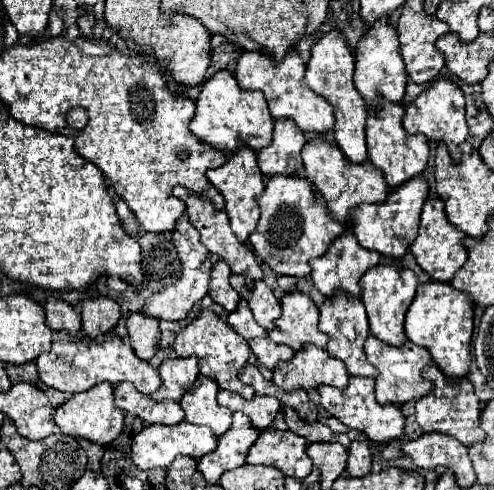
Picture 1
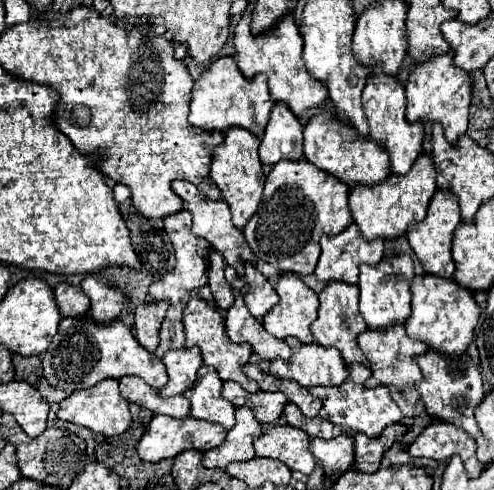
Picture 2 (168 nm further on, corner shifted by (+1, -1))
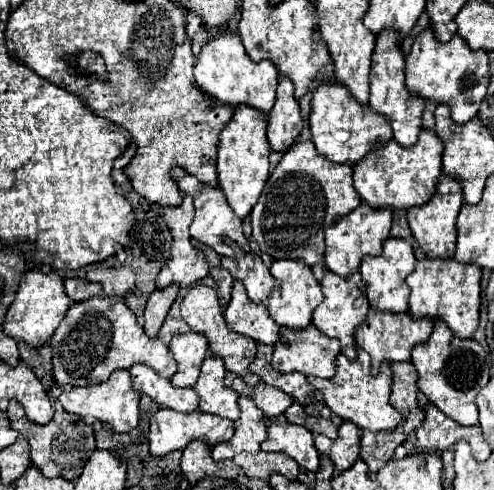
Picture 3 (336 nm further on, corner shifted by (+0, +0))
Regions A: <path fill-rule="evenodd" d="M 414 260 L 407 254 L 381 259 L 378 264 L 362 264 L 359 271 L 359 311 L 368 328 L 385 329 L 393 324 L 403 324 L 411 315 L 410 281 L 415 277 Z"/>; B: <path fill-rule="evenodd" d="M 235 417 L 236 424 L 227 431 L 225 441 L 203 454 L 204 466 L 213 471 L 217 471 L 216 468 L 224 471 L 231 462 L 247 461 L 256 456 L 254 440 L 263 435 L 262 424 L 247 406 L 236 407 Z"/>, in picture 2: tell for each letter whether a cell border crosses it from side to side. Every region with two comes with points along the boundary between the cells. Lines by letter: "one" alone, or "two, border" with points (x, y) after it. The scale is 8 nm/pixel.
A: one
B: one

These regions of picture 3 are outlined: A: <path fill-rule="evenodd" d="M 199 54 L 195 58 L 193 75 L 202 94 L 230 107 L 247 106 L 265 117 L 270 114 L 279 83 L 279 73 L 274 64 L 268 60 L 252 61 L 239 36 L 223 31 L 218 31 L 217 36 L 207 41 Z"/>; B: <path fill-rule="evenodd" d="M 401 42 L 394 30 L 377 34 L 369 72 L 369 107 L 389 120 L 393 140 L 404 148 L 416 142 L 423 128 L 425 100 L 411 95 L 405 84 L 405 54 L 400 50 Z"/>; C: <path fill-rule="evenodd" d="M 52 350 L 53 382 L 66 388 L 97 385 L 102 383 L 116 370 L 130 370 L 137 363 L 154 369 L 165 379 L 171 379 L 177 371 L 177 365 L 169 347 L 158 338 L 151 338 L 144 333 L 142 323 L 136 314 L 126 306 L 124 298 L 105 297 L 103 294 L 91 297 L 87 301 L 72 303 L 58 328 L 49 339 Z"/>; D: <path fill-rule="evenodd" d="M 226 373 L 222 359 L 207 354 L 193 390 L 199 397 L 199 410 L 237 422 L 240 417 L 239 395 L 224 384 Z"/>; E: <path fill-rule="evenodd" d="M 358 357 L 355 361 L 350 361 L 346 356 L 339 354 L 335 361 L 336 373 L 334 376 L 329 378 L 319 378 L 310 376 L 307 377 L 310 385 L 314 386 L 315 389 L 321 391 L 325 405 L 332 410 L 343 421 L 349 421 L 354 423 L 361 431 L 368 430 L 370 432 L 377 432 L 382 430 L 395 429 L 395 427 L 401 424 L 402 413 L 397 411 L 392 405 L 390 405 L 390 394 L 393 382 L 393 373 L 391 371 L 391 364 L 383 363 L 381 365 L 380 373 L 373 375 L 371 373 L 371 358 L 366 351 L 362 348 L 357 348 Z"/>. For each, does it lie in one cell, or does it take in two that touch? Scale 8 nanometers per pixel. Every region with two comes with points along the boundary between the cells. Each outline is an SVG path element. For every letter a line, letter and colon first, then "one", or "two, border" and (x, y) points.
A: one
B: one
C: one
D: one
E: one

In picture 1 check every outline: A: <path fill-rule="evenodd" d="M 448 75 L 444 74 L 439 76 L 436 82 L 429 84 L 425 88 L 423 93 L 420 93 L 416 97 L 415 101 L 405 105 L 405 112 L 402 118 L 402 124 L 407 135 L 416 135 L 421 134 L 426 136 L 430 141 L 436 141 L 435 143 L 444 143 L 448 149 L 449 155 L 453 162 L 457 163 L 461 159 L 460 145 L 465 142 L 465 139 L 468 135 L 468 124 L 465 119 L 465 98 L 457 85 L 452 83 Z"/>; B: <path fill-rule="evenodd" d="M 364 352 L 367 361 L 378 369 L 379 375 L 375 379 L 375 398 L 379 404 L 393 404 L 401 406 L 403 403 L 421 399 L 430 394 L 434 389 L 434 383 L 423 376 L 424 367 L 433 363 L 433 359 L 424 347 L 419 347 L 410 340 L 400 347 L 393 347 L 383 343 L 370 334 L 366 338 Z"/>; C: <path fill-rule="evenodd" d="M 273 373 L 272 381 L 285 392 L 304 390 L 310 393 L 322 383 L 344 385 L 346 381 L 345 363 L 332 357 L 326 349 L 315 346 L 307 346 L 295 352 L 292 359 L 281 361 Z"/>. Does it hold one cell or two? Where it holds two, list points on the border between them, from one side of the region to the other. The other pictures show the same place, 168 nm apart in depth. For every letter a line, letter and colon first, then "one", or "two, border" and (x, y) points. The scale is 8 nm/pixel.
A: one
B: one
C: one

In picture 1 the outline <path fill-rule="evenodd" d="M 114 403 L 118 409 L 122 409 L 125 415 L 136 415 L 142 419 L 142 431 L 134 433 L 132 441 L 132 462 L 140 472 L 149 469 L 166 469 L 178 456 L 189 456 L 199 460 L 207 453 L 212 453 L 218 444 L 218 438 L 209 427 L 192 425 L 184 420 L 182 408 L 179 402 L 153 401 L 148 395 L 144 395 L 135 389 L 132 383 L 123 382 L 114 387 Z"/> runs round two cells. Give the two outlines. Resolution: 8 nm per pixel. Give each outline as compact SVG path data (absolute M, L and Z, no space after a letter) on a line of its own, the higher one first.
M123 382L114 387L114 403L125 415L136 415L142 419L142 425L177 425L184 420L179 402L153 401L135 389L132 383Z
M186 421L177 423L177 425L142 425L142 431L134 433L132 441L132 462L140 472L149 471L149 469L166 469L174 462L178 456L189 456L199 460L207 453L212 453L218 444L218 438L209 427L192 425Z

